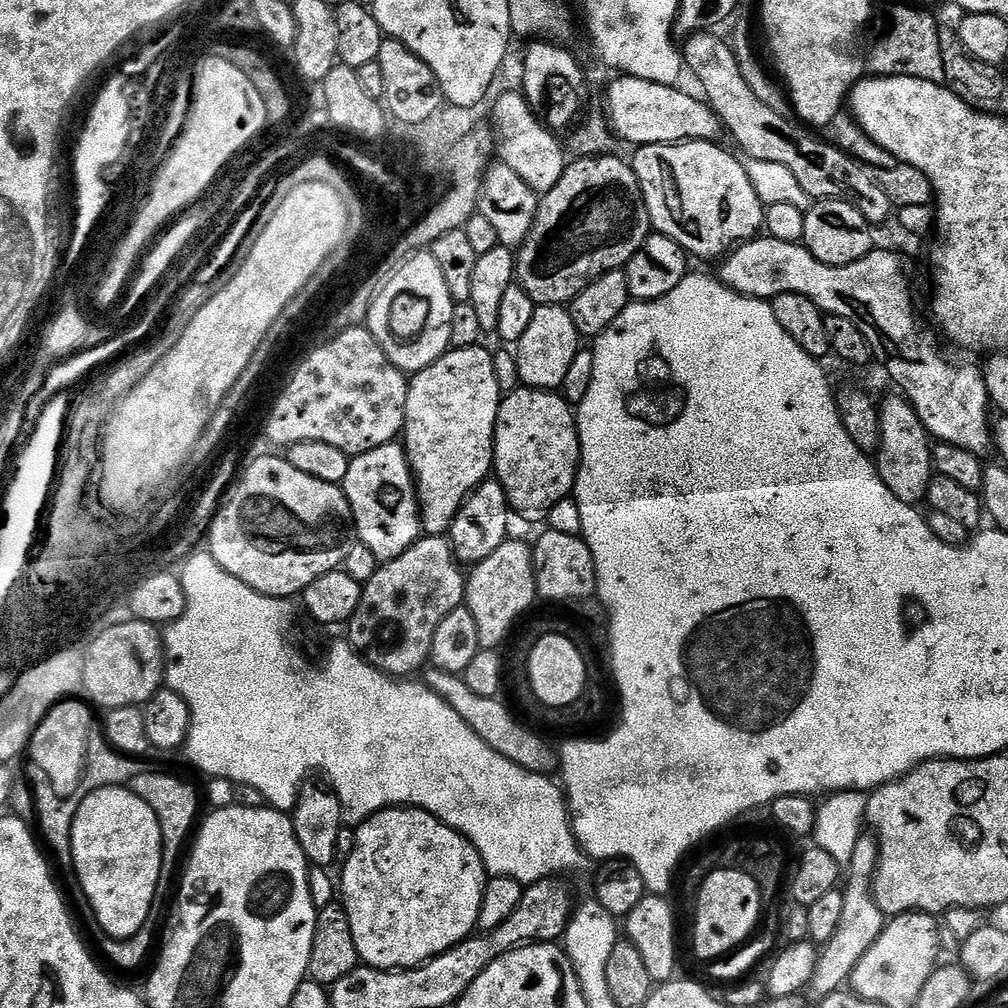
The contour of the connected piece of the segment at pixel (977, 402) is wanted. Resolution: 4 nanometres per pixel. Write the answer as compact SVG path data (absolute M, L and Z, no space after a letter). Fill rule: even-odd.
M764 234L757 239L749 240L748 243L735 249L735 251L723 261L723 264L725 263L724 269L718 273L718 276L723 283L727 284L728 287L732 288L735 292L739 292L741 296L755 296L757 300L767 300L771 302L773 298L781 296L782 294L802 294L806 298L810 298L810 302L817 304L817 306L820 307L820 311L828 316L845 316L848 319L852 319L853 322L857 324L862 334L865 335L865 338L868 339L871 347L875 349L877 353L880 351L881 354L884 355L884 368L888 371L889 378L901 388L899 391L908 403L912 405L914 411L916 411L929 437L931 437L933 441L941 444L958 446L962 450L970 450L970 454L983 457L985 455L984 451L986 451L988 447L992 448L994 444L994 424L992 420L988 421L988 408L991 409L993 403L991 396L988 395L988 381L985 373L981 371L981 369L979 372L976 368L956 369L955 366L940 353L939 346L920 329L920 324L916 321L916 308L912 305L912 292L908 289L908 276L904 273L904 264L899 259L901 259L901 257L895 252L873 250L866 258L854 264L830 266L826 262L818 262L818 258L814 258L814 254L810 254L810 250L805 248L803 243L791 244L790 242L778 241L772 235Z

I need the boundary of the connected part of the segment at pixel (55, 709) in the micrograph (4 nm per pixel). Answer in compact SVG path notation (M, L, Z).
M61 699L59 702L53 703L46 712L40 723L31 729L32 739L30 745L30 757L36 763L34 766L36 772L46 774L48 784L54 786L54 790L65 798L75 797L76 791L81 791L84 783L84 764L88 761L88 743L90 742L90 730L94 726L92 720L92 712L80 700Z

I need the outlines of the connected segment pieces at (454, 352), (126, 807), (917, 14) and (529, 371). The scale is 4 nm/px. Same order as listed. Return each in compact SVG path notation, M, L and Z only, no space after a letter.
M483 346L452 348L408 381L402 443L412 465L416 495L420 501L420 527L429 536L441 536L451 529L465 500L489 479L496 454L496 419L502 399L497 361Z
M125 786L123 788L99 788L98 790L94 790L93 792L88 792L85 795L85 800L82 799L76 805L76 817L74 818L74 822L72 823L72 859L70 861L71 867L76 867L76 876L80 879L80 888L84 891L84 896L88 899L88 904L92 907L92 912L96 915L96 920L98 923L104 927L104 932L108 936L113 936L113 941L121 942L131 939L133 936L136 936L140 930L142 930L144 924L148 920L148 916L151 914L152 910L154 909L154 905L156 904L156 891L162 887L162 881L160 875L162 874L162 866L164 865L164 839L162 838L162 830L160 829L160 823L158 822L158 818L154 814L154 810L150 810L150 806L146 806L146 802L142 802L142 798L135 792L131 787Z
M898 6L894 10L892 22L894 26L890 34L875 46L870 56L869 73L878 78L914 77L922 81L944 84L944 49L940 38L941 29L935 18L908 6Z
M537 305L530 326L516 345L519 381L529 388L540 388L544 391L563 387L568 370L581 346L582 337L574 324L571 311L563 305Z

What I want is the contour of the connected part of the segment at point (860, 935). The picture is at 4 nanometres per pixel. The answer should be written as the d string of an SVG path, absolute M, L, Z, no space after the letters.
M864 834L860 837L848 865L850 872L848 874L847 871L844 884L846 892L842 897L842 918L840 918L835 936L825 945L819 955L818 967L810 983L810 988L818 994L817 997L823 998L839 991L851 979L854 967L876 943L888 923L887 917L876 902L874 893L880 853L879 841L873 835Z

